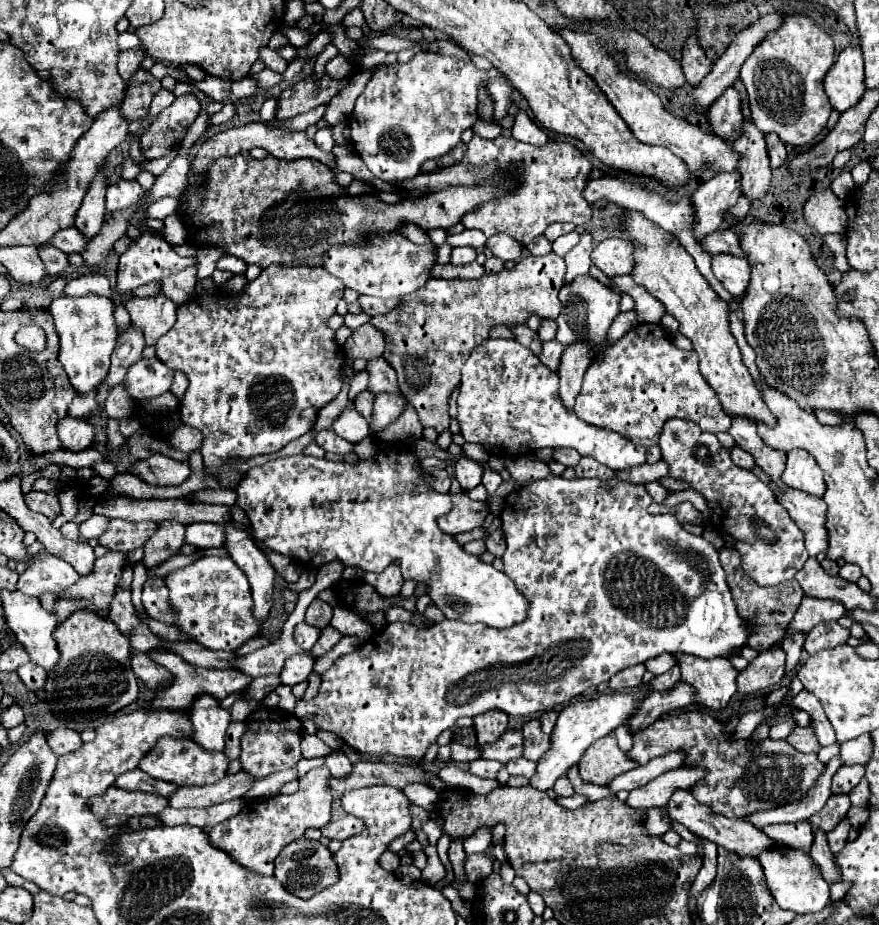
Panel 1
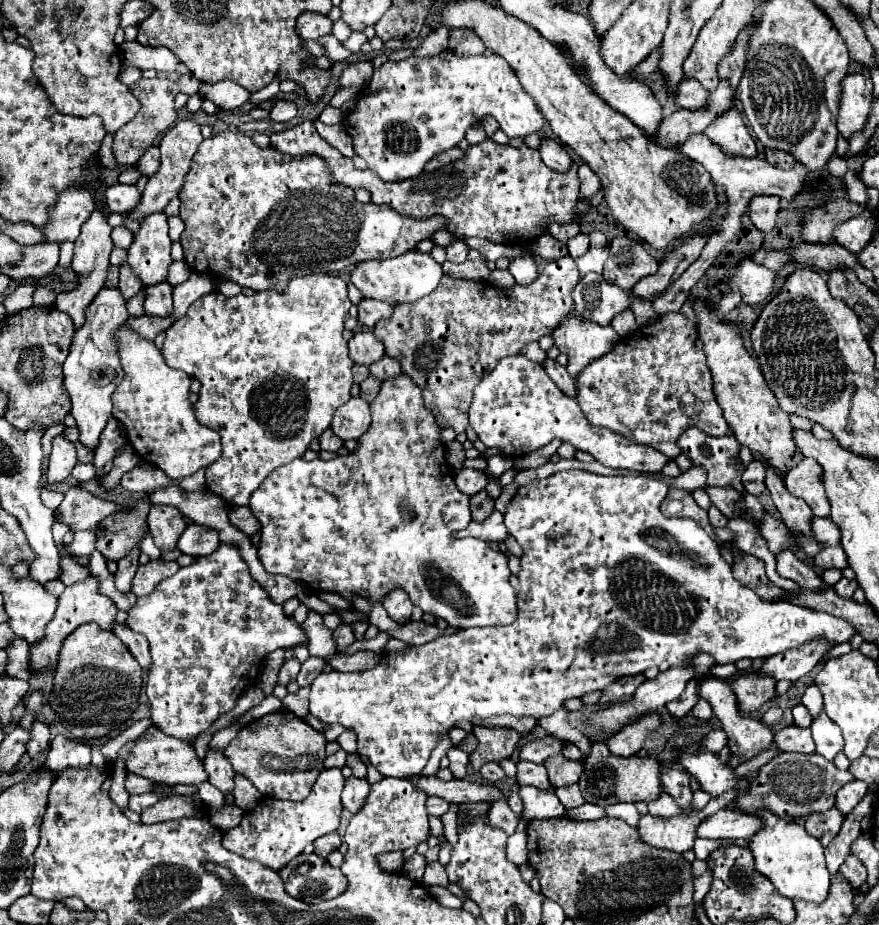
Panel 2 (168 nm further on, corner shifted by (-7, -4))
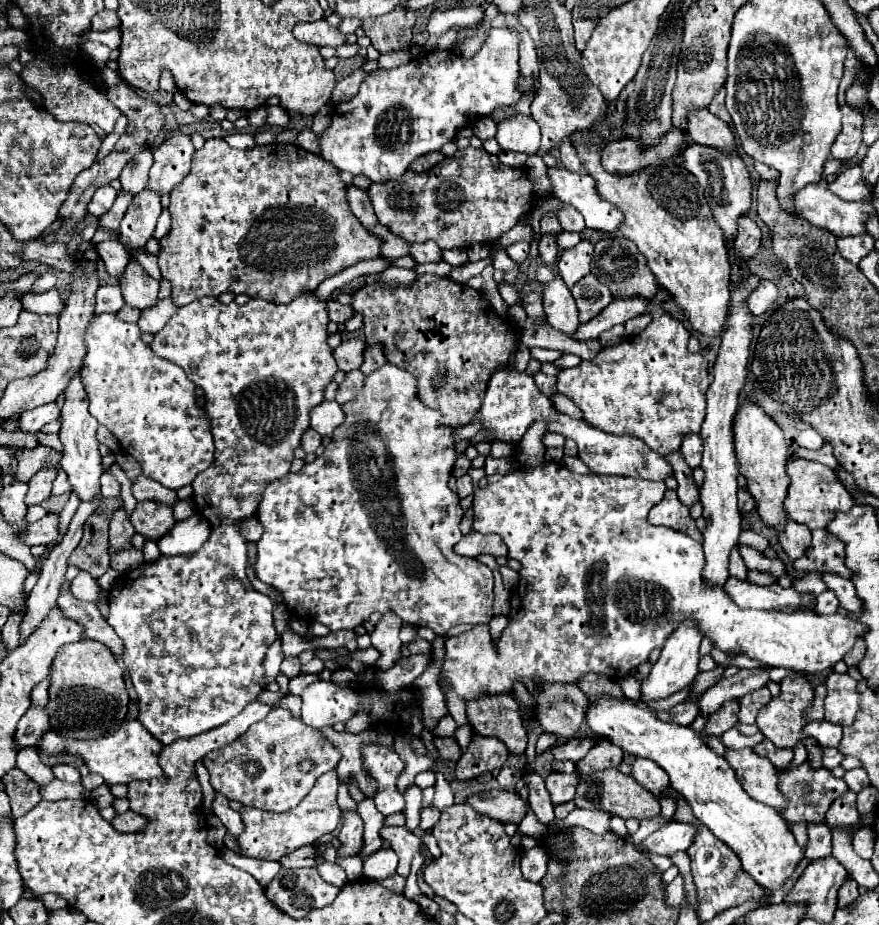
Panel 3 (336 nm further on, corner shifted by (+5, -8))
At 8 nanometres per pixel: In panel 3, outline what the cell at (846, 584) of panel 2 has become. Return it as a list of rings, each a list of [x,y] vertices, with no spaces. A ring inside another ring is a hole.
[[[824,590],[818,598],[816,598],[816,606],[814,612],[822,612],[822,614],[836,614],[838,610],[838,598],[832,590]]]

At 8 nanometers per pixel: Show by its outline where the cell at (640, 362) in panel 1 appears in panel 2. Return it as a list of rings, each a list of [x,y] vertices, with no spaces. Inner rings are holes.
[[[670,312],[650,324],[640,326],[638,330],[622,338],[606,356],[600,356],[592,364],[588,364],[588,368],[584,368],[576,376],[576,402],[580,404],[588,422],[618,432],[638,444],[652,446],[666,454],[670,460],[680,454],[676,440],[686,428],[696,426],[710,436],[728,436],[730,428],[714,396],[712,374],[706,364],[706,354],[702,350],[696,350],[696,326],[698,324],[694,320],[688,320],[680,312]]]

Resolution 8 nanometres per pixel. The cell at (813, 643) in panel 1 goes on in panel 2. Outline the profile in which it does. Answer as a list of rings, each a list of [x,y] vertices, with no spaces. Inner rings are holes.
[[[814,640],[814,642],[808,642],[800,648],[774,654],[764,660],[760,674],[768,674],[776,682],[778,680],[794,682],[794,680],[802,678],[804,674],[808,674],[830,648],[832,646],[826,644],[826,640]]]

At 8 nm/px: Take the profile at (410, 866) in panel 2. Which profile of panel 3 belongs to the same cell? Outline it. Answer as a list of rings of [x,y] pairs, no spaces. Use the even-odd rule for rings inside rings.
[[[384,826],[380,830],[380,836],[384,840],[390,840],[390,848],[396,852],[396,856],[400,858],[398,862],[398,874],[402,878],[406,878],[410,874],[410,864],[416,852],[420,852],[420,838],[416,838],[406,826],[396,828],[396,826]]]

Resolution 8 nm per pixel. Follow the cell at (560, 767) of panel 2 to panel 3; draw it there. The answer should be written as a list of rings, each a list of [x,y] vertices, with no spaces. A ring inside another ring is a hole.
[[[550,770],[546,776],[546,790],[550,792],[550,798],[554,804],[572,800],[576,792],[576,784],[578,784],[576,774],[562,774],[562,772]]]

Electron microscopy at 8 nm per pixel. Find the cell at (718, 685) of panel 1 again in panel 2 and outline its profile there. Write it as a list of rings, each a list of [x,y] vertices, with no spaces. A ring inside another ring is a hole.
[[[704,678],[700,682],[700,686],[698,686],[698,692],[700,692],[702,698],[706,698],[712,704],[714,714],[720,718],[720,722],[724,726],[724,732],[730,738],[728,740],[730,752],[732,752],[732,756],[738,756],[740,762],[748,762],[750,758],[758,756],[762,750],[768,750],[772,746],[774,734],[770,732],[770,728],[764,726],[762,722],[754,722],[752,718],[744,718],[742,716],[742,712],[736,706],[736,696],[734,696],[730,684],[726,684],[726,680],[720,680],[720,678]]]

